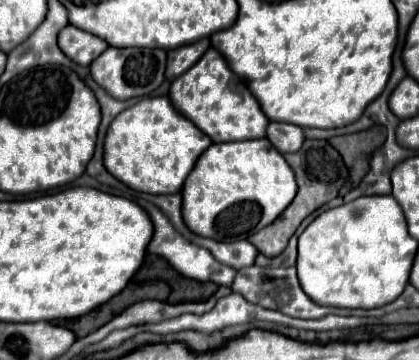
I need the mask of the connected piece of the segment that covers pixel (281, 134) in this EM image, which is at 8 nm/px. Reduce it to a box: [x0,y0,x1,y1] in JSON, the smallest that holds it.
[267,122,305,154]

